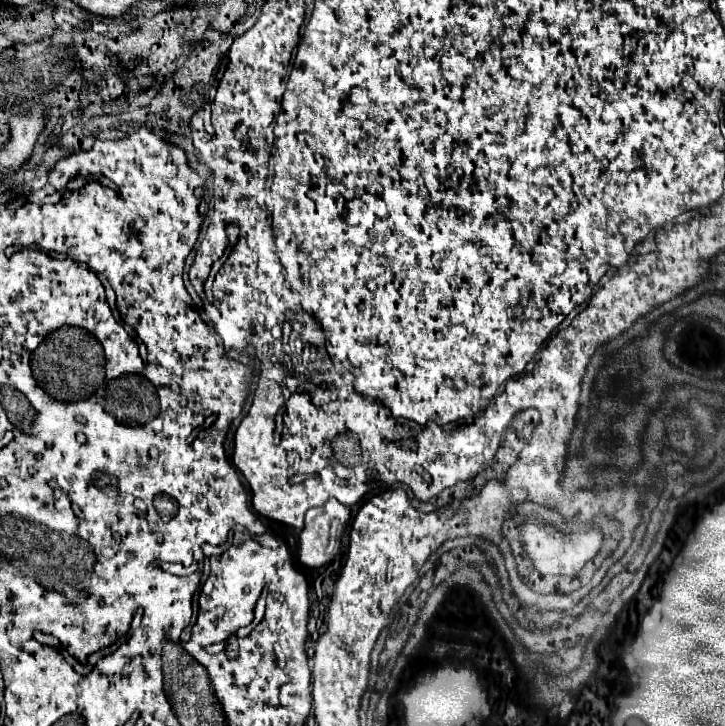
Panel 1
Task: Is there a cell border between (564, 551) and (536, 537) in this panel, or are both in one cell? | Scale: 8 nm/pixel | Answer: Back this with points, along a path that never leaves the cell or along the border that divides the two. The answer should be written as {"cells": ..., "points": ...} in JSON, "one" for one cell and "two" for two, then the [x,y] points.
{"cells":"one","points":[[550,547]]}

